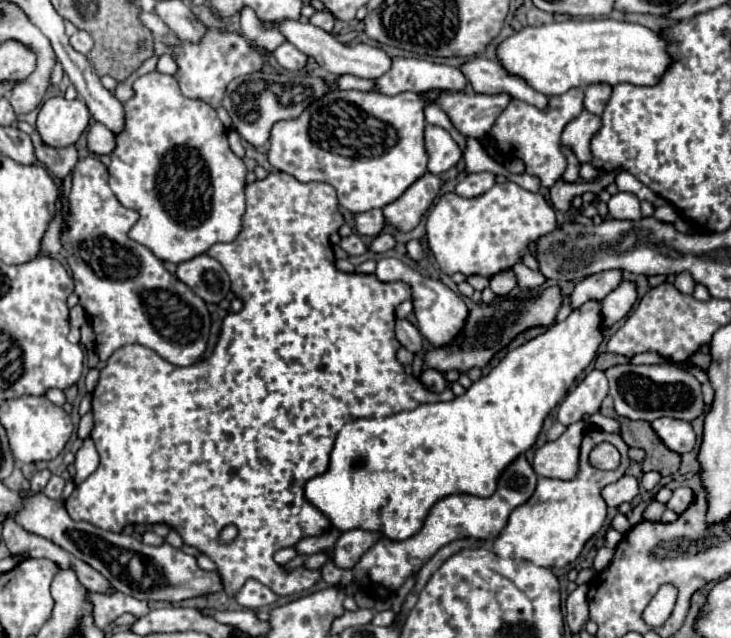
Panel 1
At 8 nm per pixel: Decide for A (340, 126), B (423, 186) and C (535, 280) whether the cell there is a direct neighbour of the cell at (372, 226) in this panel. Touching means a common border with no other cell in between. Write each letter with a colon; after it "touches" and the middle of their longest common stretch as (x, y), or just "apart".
A: touches (367, 210)
B: touches (383, 217)
C: apart

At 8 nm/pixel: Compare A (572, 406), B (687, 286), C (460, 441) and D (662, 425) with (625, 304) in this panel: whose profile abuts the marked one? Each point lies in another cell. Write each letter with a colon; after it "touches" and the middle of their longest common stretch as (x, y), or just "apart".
A: apart
B: apart
C: touches (601, 317)
D: apart

